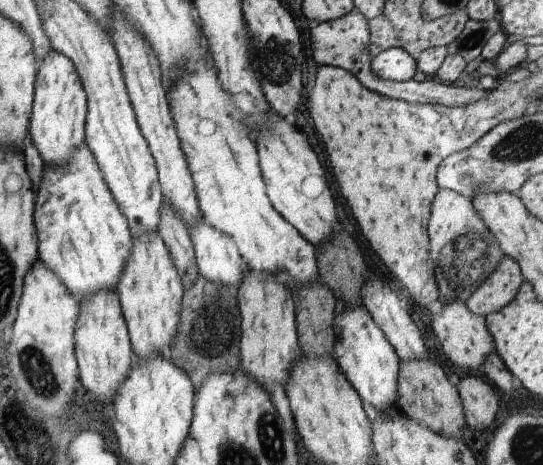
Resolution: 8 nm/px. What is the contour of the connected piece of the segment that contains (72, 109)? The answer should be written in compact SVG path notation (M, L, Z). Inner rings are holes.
M50 49L50 53L40 61L37 69L35 94L31 113L29 133L45 165L60 165L68 161L74 151L85 143L85 119L88 101L80 75L66 55Z

